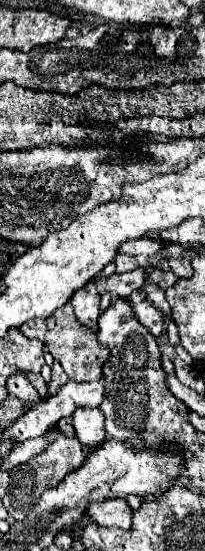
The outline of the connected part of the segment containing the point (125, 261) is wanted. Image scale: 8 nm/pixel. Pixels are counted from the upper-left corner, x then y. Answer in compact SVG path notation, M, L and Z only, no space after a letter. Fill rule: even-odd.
M118 254L114 260L115 263L115 273L126 273L135 270L138 268L138 263L134 257Z

